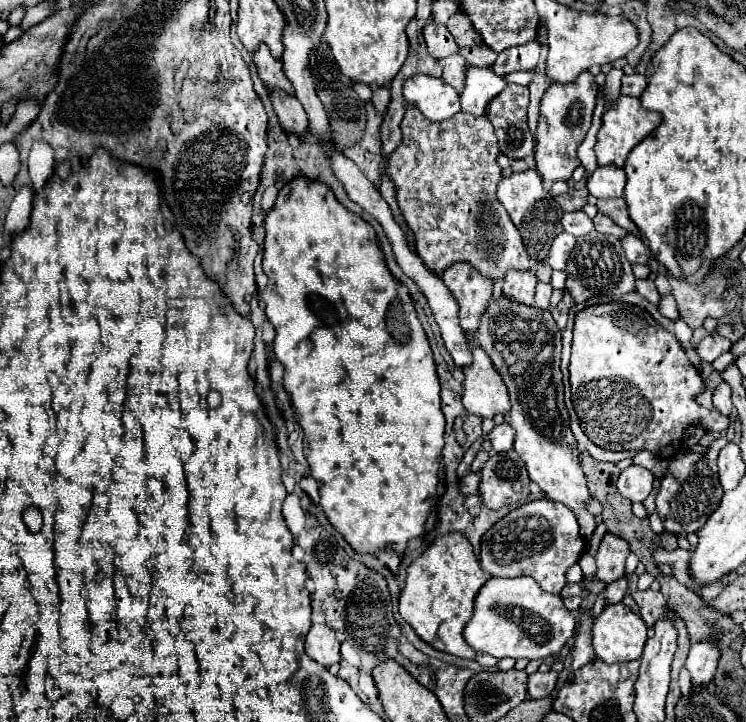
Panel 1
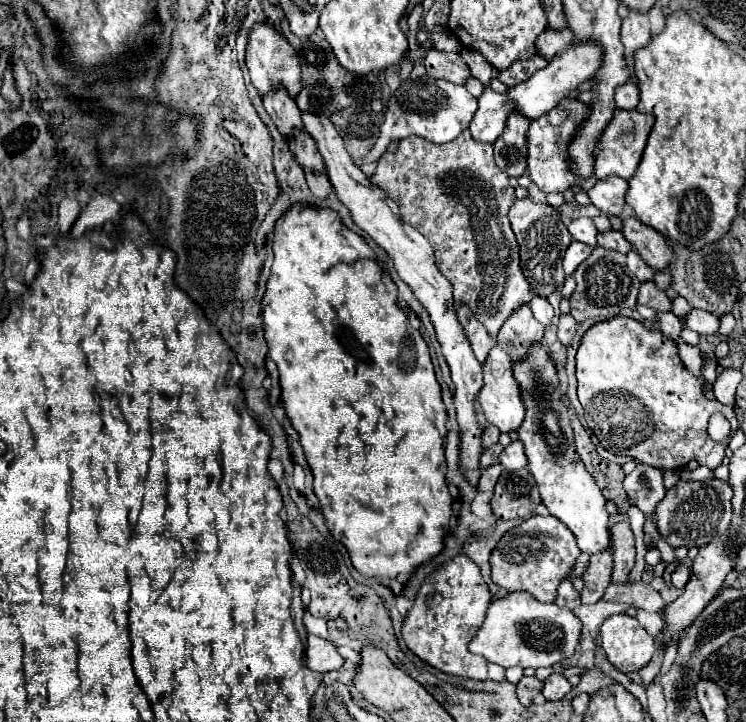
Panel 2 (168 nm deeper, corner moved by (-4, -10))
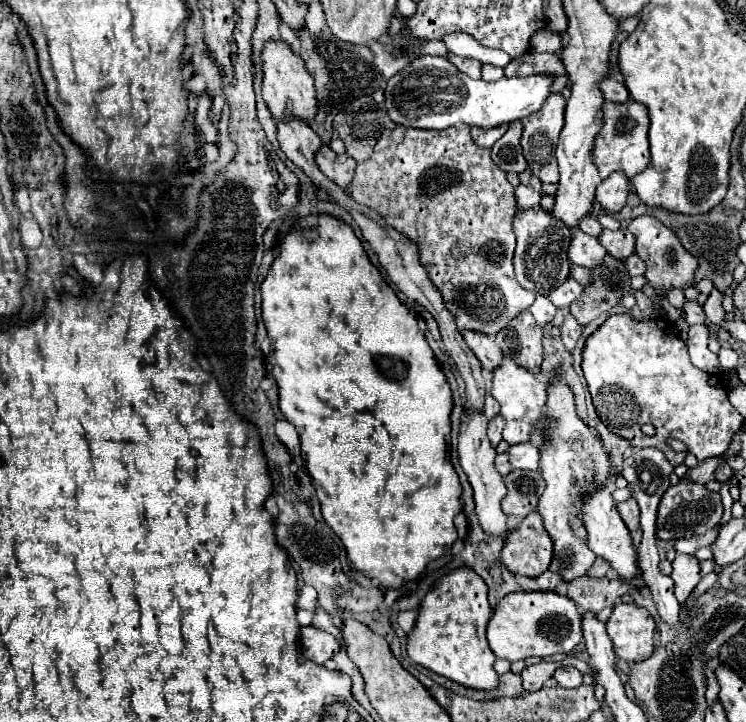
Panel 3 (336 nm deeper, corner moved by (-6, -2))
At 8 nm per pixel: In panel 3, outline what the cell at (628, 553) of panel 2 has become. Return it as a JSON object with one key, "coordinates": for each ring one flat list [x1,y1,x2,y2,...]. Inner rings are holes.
{"coordinates":[[631,497,629,501,619,503,617,509,619,509,619,515,621,515,621,519,625,521,627,529,631,531,633,547,637,547,639,541,641,541,641,527,639,527,639,507,637,507,637,501]]}

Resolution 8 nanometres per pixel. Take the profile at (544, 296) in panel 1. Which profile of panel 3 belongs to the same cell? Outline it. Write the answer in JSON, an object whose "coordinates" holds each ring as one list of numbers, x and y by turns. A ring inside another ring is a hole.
{"coordinates":[[539,295,539,297,535,299,535,303,529,307,529,311,533,313,533,317,535,317,535,321,537,321,539,325,545,325,545,323,553,321,557,307,555,307,545,295]]}

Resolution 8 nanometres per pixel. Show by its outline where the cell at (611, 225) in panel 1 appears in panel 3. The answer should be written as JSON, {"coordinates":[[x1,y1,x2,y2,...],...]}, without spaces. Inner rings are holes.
{"coordinates":[[603,229,599,241,617,259,627,259,635,251,635,237,627,229,617,229,617,231]]}

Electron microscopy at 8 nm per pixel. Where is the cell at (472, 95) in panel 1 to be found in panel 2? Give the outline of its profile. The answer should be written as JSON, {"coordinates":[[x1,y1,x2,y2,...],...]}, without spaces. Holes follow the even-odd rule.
{"coordinates":[[487,89,479,97,479,109,471,121,471,137,481,143,495,143,503,133,507,117,511,115,511,103,505,95]]}

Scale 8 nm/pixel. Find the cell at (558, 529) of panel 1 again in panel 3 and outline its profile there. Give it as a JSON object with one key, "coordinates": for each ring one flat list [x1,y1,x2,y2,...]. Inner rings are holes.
{"coordinates":[[539,511,529,513,517,529,507,533,499,559,507,571,529,579,549,569,553,561,553,541,543,527]]}

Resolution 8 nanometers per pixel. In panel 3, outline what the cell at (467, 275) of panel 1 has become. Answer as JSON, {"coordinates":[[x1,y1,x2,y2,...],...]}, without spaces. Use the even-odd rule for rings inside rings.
{"coordinates":[[463,331,463,339,485,369,493,371,497,367,497,363,503,359,501,349,491,335,485,335,479,331]]}

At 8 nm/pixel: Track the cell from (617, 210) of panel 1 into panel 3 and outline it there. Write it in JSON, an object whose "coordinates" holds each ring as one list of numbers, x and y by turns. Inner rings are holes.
{"coordinates":[[641,215,629,223,629,231,637,239,635,253,647,265,645,277,655,289,663,289,663,291,669,291,671,287,683,289,693,283,693,271,697,269,697,259,693,259,693,255,689,255,689,251,685,247,681,247,681,241,677,239,677,235,673,235,673,231,669,227,665,227,659,219,655,219,651,215]]}

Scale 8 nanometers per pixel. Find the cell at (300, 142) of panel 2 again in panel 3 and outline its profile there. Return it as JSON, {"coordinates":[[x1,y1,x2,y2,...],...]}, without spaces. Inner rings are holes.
{"coordinates":[[321,145,321,149,315,155,315,163,341,189,349,187,349,183,351,183,351,179,355,175,355,165,357,165,349,155,337,155,327,145]]}

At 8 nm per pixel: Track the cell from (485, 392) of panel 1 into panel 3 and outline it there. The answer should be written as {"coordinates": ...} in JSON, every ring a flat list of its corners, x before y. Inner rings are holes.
{"coordinates":[[503,357,499,367,493,371,491,395,501,405,501,417,505,419,503,439,507,443,513,445,513,443,529,441,529,437,533,433,533,423,539,421,543,417,543,413,545,413,545,403,547,403,545,389,547,389,547,383,539,381,535,375,525,371,521,365,513,363,513,359,509,359,509,357]]}

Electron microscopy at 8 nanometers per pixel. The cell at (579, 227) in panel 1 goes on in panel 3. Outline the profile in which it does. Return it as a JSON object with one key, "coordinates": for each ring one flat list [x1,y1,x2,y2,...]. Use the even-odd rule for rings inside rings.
{"coordinates":[[585,215,585,217,579,221,579,229,581,229,583,233,587,233,587,235,593,235,593,237,599,237,599,233,601,233,599,221,593,219,591,215]]}

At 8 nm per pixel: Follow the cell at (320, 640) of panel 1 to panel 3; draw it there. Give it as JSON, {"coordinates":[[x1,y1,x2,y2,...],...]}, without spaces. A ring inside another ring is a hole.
{"coordinates":[[301,627,301,649,307,659,323,665,339,653,339,643,331,633,315,627]]}

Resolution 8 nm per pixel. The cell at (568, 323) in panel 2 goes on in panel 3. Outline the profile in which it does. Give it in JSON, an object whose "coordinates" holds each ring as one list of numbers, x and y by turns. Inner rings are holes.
{"coordinates":[[567,313,559,329,561,329,561,339,563,339,565,347,567,347,569,351,573,351,577,339,579,339,579,335,581,335,581,325,577,323,577,319,573,319,571,313]]}

